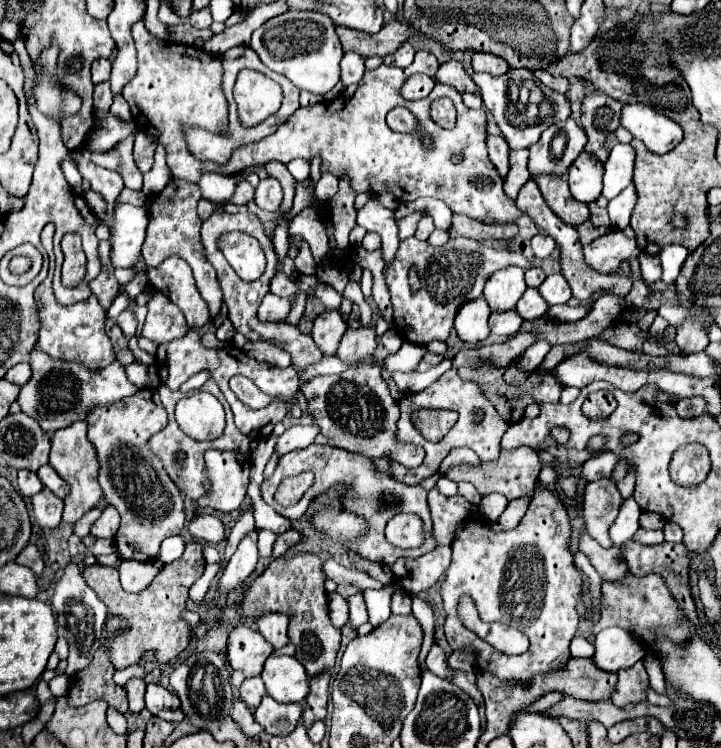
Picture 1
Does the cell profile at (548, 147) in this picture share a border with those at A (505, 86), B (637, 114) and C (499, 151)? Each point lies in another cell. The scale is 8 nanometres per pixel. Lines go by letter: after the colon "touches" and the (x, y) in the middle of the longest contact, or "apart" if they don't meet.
A: touches (546, 130)
B: apart
C: apart

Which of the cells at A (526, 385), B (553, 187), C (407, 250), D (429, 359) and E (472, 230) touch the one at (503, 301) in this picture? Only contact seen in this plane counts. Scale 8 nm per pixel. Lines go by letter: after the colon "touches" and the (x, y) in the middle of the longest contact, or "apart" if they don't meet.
A: apart
B: apart
C: touches (499, 270)
D: apart
E: apart

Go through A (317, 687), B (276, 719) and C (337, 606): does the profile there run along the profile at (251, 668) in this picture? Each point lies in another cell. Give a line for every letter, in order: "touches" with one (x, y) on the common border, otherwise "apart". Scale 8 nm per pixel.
A: apart
B: apart
C: apart

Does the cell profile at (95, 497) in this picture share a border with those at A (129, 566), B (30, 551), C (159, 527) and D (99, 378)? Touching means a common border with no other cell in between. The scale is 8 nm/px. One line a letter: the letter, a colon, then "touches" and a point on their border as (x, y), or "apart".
A: apart
B: apart
C: touches (96, 461)
D: touches (67, 426)

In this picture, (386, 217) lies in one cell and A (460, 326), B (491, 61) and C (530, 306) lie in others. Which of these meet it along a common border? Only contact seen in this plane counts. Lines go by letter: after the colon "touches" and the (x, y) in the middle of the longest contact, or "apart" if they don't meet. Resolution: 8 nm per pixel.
A: apart
B: apart
C: apart

